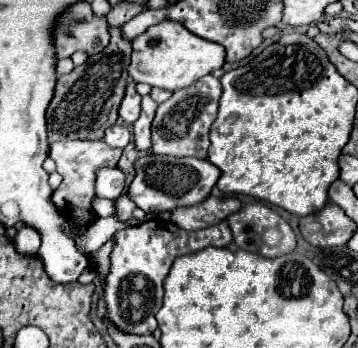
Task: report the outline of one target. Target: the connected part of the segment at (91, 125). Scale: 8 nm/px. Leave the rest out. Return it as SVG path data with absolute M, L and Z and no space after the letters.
M112 27L112 41L110 45L98 53L88 57L88 61L80 67L74 67L72 73L62 75L56 81L54 87L54 97L48 105L48 113L46 113L46 123L48 123L48 141L66 141L66 139L102 139L106 127L112 127L118 119L118 105L124 97L124 89L126 89L126 81L128 81L128 65L130 65L130 41L124 41L124 37L120 37L120 27Z

